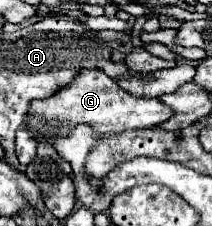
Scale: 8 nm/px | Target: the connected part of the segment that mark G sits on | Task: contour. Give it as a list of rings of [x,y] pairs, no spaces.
[[[94,69],[90,73],[78,73],[78,77],[74,79],[74,85],[60,89],[58,95],[32,101],[30,113],[42,117],[44,121],[58,119],[58,121],[68,121],[70,125],[90,123],[90,125],[94,125],[94,129],[98,129],[98,133],[122,133],[122,131],[132,131],[132,129],[154,129],[174,115],[170,105],[164,105],[160,99],[136,97],[136,95],[124,91],[112,77],[108,77],[100,69]]]

